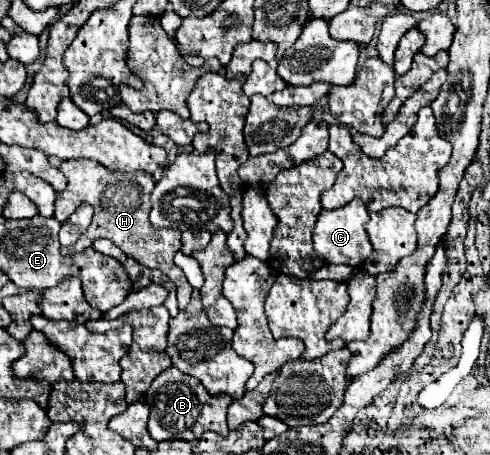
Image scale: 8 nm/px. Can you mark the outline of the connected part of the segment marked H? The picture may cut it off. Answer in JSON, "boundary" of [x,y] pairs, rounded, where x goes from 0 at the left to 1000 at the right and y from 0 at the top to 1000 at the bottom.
{"boundary":[[[137,352],[133,356],[133,387],[137,387],[137,413],[116,431],[112,444],[112,479],[120,488],[133,488],[149,462],[161,448],[186,448],[194,457],[194,475],[178,510],[157,527],[153,541],[124,545],[124,558],[157,558],[182,545],[202,523],[231,527],[255,558],[276,567],[296,589],[320,589],[333,602],[349,611],[349,620],[361,629],[361,664],[365,681],[378,681],[390,655],[390,624],[382,620],[369,589],[357,585],[353,563],[369,549],[369,510],[345,505],[345,501],[312,501],[304,488],[308,466],[308,418],[316,409],[316,396],[308,382],[267,382],[267,378],[227,378],[214,365],[202,365],[202,356],[186,352]]]}

